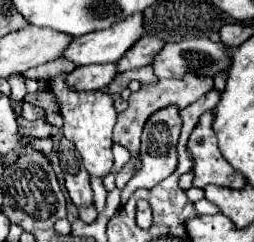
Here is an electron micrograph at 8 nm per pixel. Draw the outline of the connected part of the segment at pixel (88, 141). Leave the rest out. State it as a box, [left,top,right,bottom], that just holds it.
[49,75,117,177]

